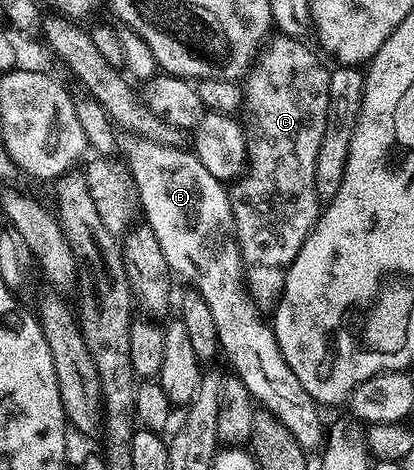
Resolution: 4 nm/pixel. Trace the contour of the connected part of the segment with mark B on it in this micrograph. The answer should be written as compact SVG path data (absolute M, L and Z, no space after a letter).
M119 133L116 138L116 150L130 168L130 175L138 189L138 205L145 225L156 236L160 243L160 252L164 252L164 260L171 271L174 270L187 282L187 287L193 288L208 304L212 312L212 320L216 320L216 332L221 353L226 354L230 361L229 369L238 375L238 379L248 388L251 398L265 413L275 414L296 436L296 444L300 444L307 452L317 451L324 442L324 422L318 415L319 403L296 380L296 372L288 368L278 341L269 321L258 315L259 303L254 301L254 295L248 289L246 275L242 264L242 250L238 247L238 233L234 230L234 213L230 203L227 187L219 178L212 176L204 164L189 149L174 146L160 146L150 140L144 140L135 134Z

